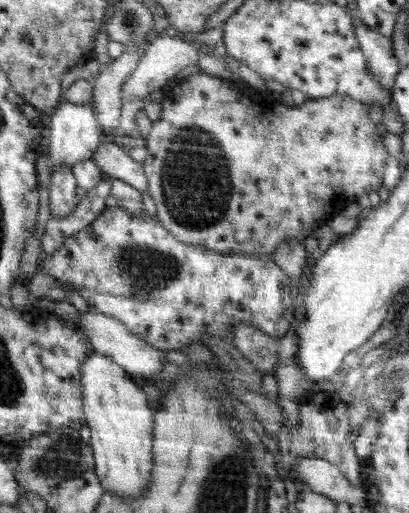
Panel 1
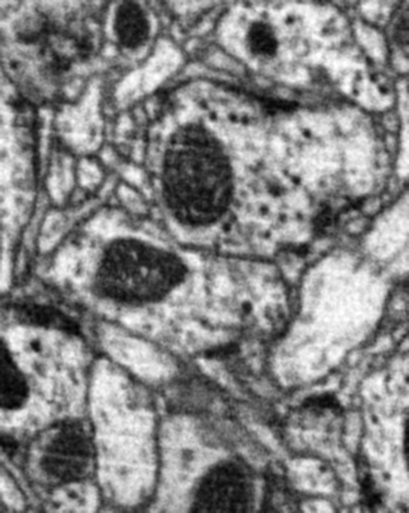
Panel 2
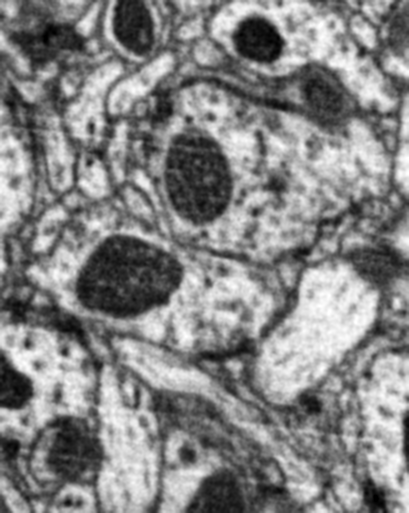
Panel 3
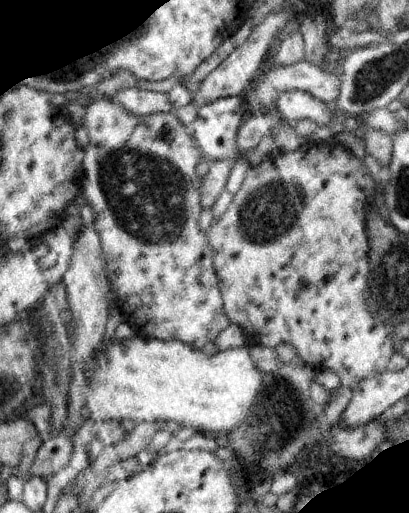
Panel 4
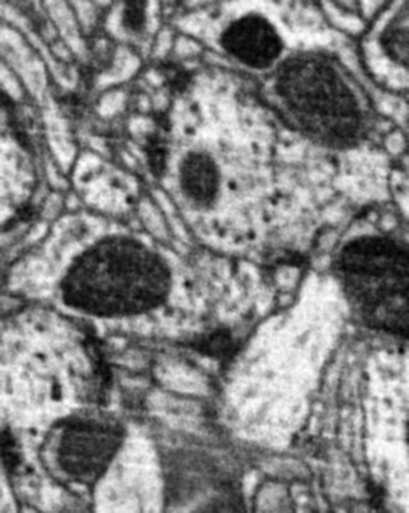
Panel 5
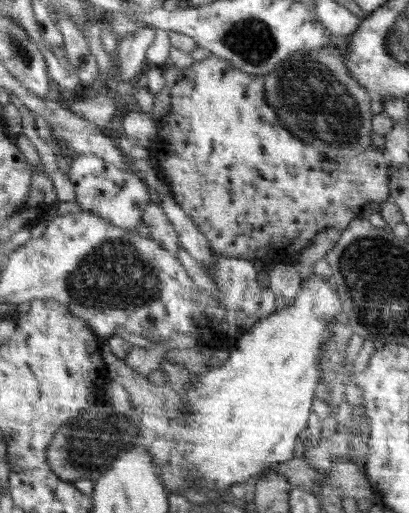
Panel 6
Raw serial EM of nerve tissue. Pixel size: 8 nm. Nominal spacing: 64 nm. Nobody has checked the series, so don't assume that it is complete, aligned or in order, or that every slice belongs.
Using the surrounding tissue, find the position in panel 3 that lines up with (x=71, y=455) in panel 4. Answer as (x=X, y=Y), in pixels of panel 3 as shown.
(x=311, y=471)

